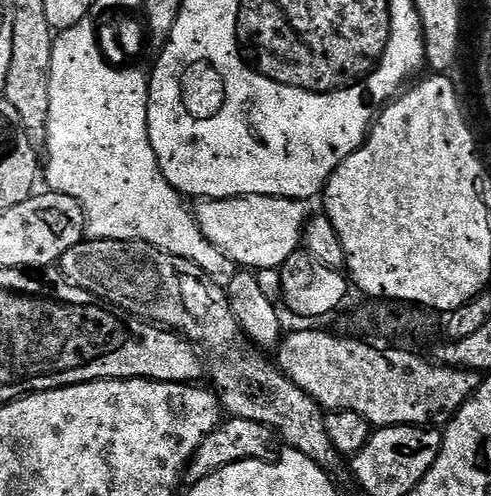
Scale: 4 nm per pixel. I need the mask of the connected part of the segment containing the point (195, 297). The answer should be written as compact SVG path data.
M87 238L72 245L72 249L68 249L68 253L62 255L60 270L68 282L92 293L103 303L135 315L137 319L142 319L146 323L157 323L160 327L185 335L204 356L208 379L210 375L211 381L214 382L213 390L227 416L244 421L260 421L260 425L272 429L275 436L280 437L281 442L283 439L287 448L304 453L304 457L308 457L327 473L334 473L334 470L344 463L343 456L339 455L336 445L332 445L332 440L328 437L324 408L315 399L308 397L308 393L304 393L300 385L292 382L279 369L277 362L270 360L269 363L262 356L265 354L247 340L239 328L236 317L230 311L226 288L216 285L216 281L212 281L212 277L208 277L204 269L200 269L184 257L176 257L144 241Z

